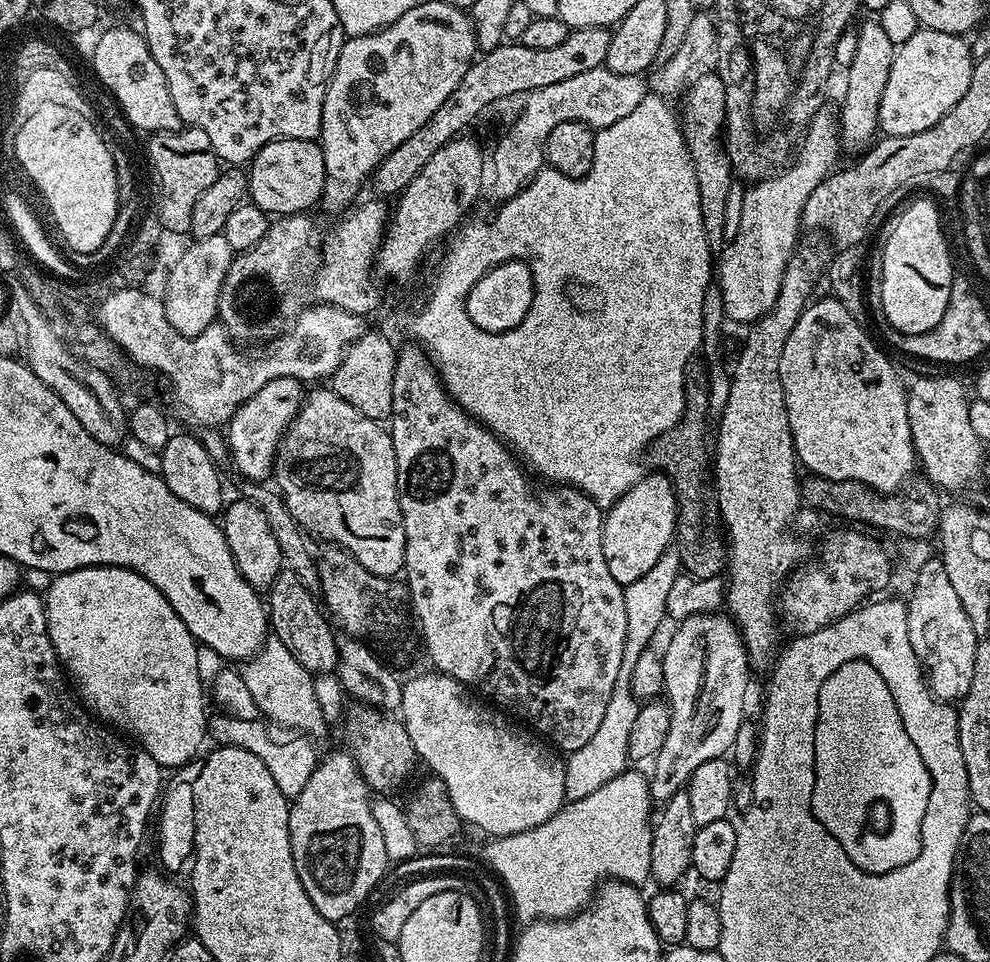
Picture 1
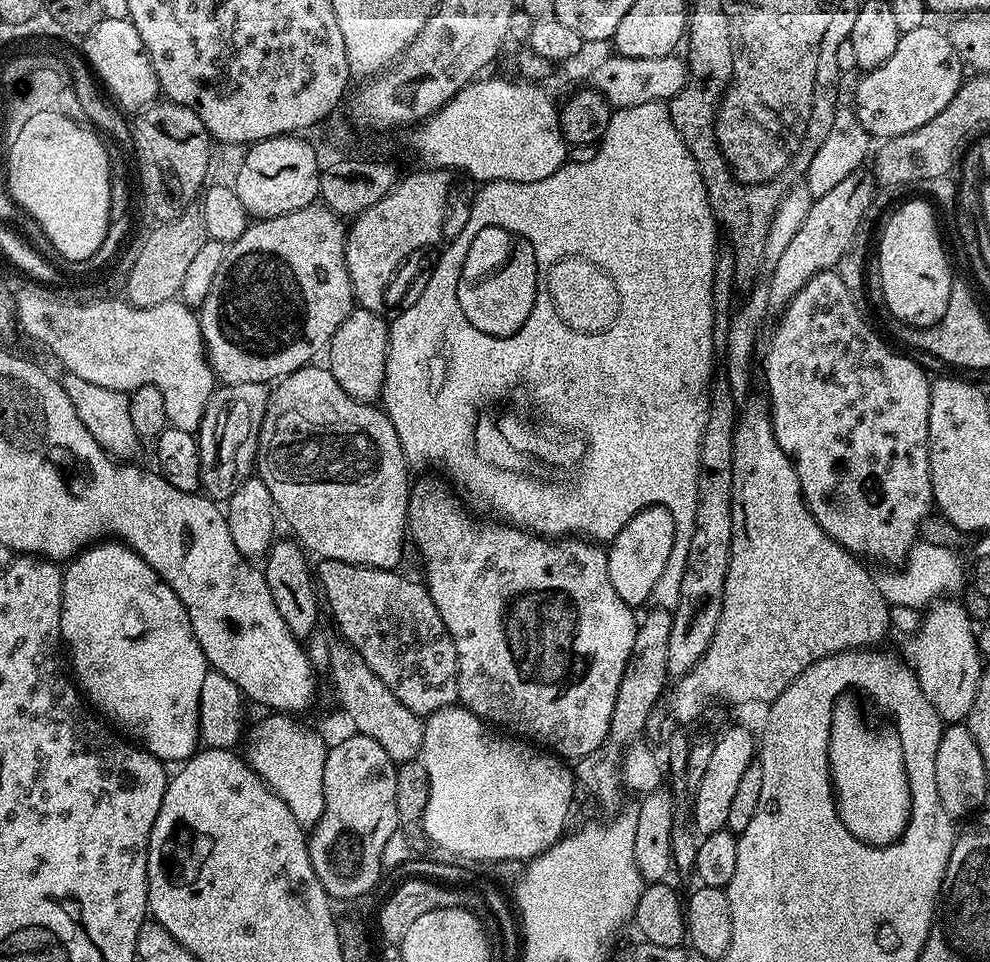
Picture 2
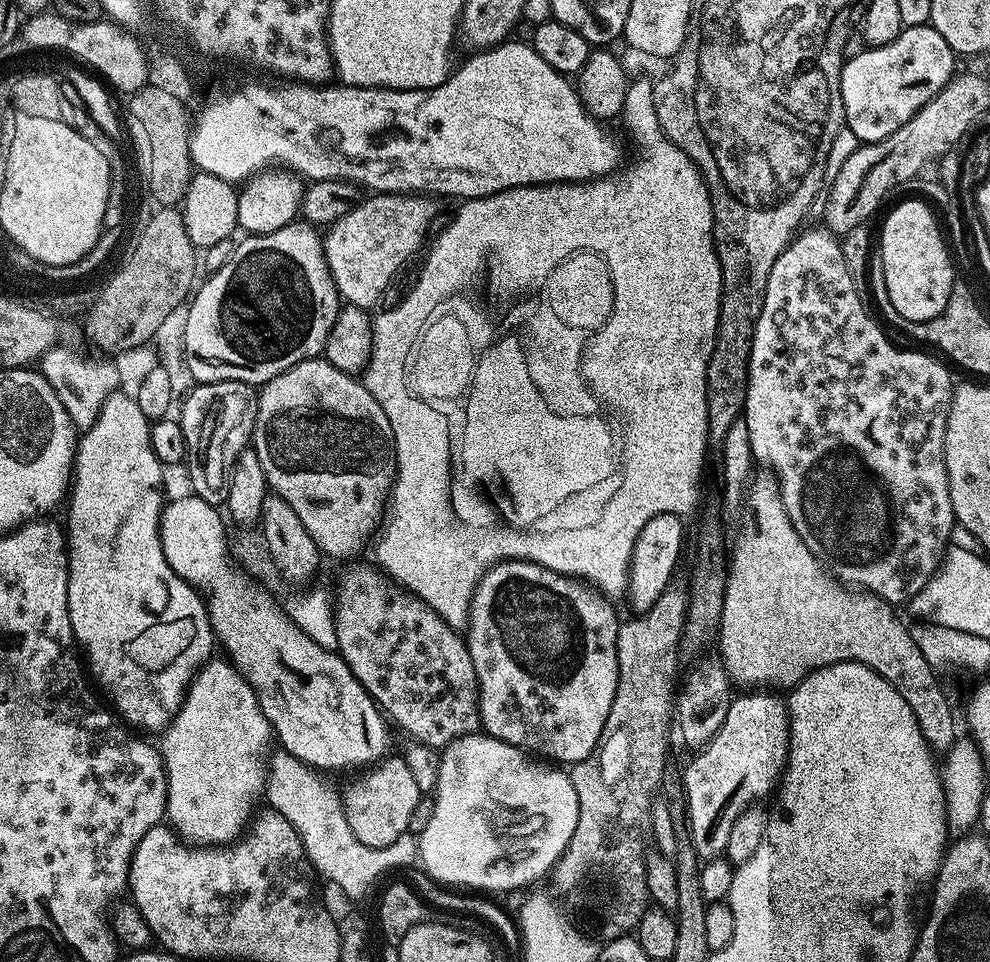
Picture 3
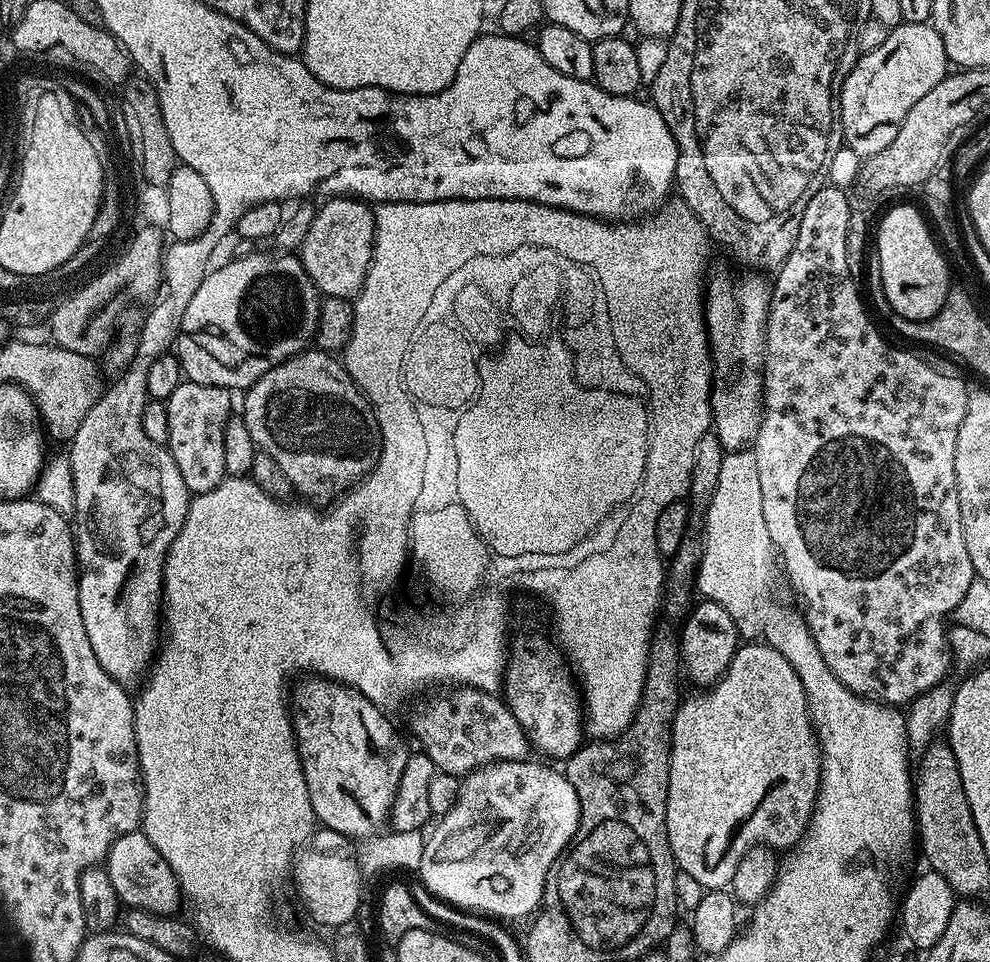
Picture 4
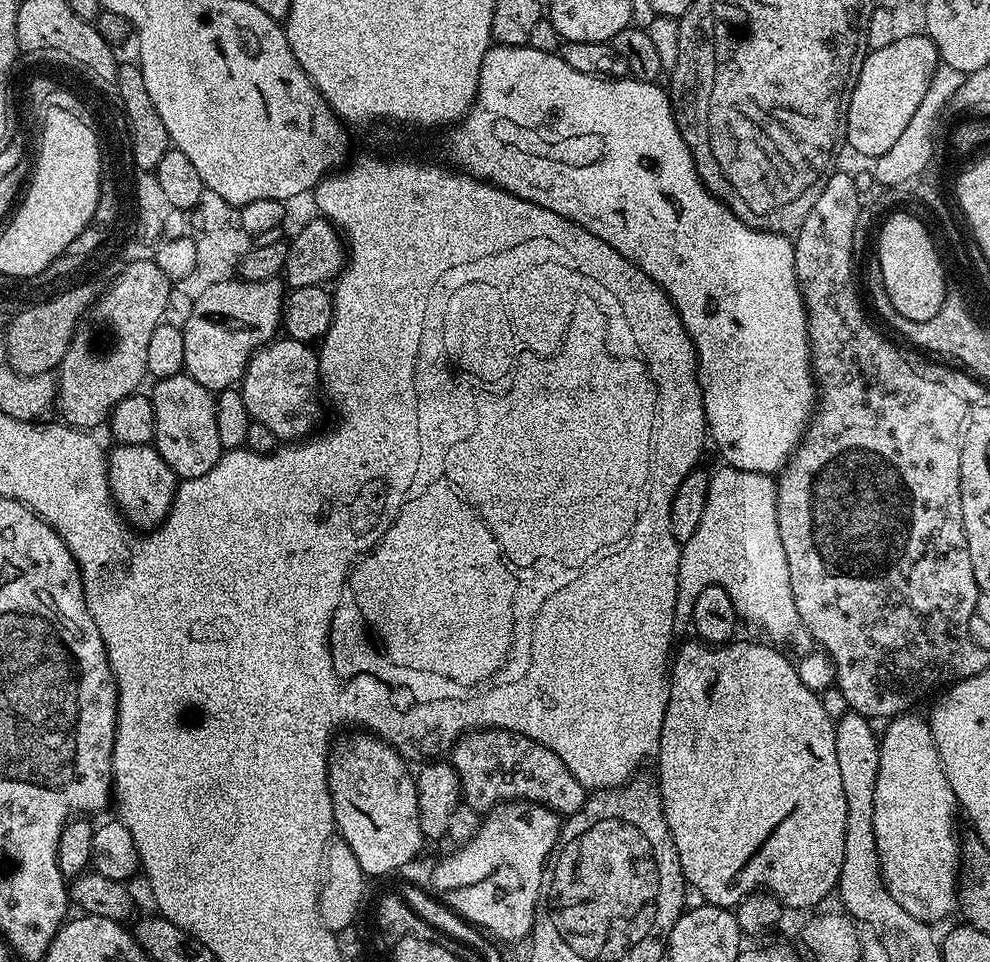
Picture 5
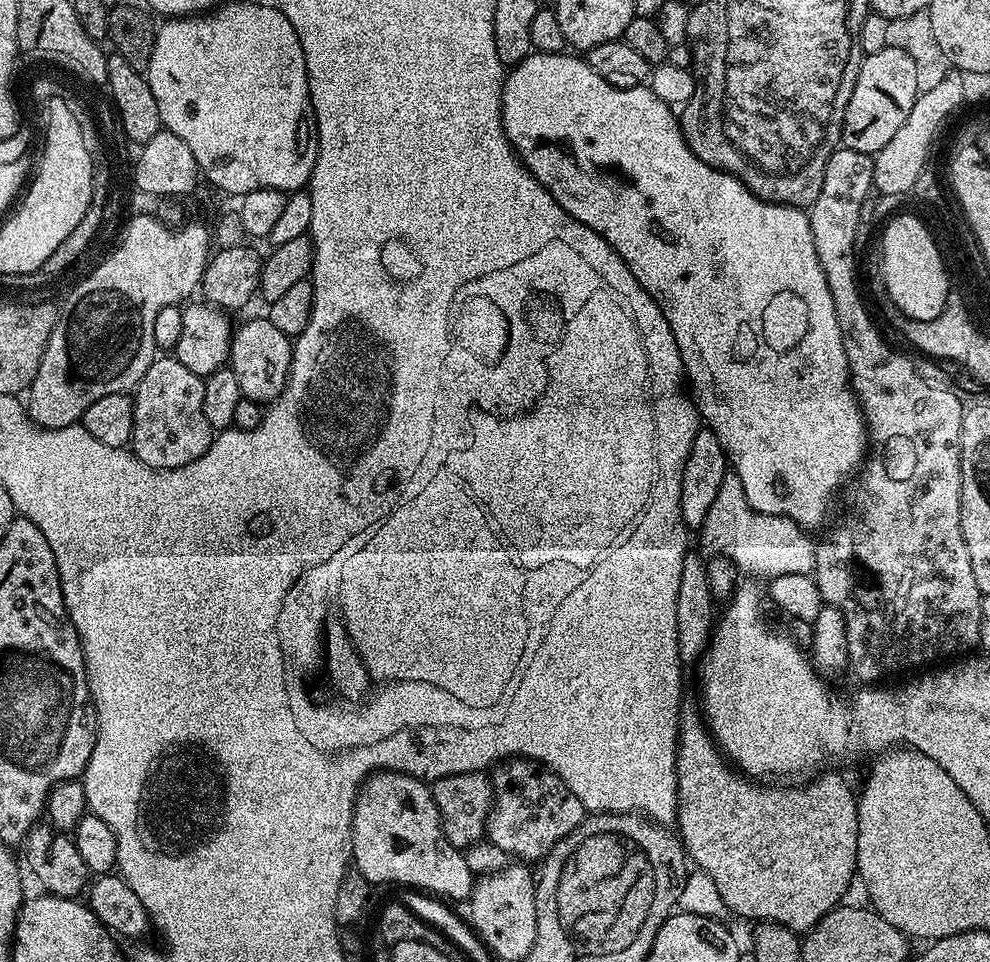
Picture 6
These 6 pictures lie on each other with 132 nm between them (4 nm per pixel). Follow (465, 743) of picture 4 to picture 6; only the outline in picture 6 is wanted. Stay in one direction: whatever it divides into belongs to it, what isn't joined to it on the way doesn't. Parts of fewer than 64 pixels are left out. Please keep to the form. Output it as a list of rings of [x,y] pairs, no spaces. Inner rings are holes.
[[[509,758],[491,769],[490,779],[494,803],[488,815],[486,839],[510,858],[520,862],[543,861],[550,849],[556,847],[562,838],[569,836],[584,820],[586,810],[582,802],[578,802],[578,798],[574,798],[574,794],[568,791],[566,782],[562,782],[556,772],[550,771],[543,764],[537,764],[535,760]]]

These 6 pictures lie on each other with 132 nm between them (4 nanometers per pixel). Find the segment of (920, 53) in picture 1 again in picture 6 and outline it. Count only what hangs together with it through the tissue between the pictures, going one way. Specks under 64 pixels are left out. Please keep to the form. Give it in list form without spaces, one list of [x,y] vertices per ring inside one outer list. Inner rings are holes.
[[[884,47],[877,53],[865,55],[856,69],[850,102],[840,127],[843,147],[869,154],[878,153],[905,122],[918,95],[917,71],[910,54],[900,48]]]

